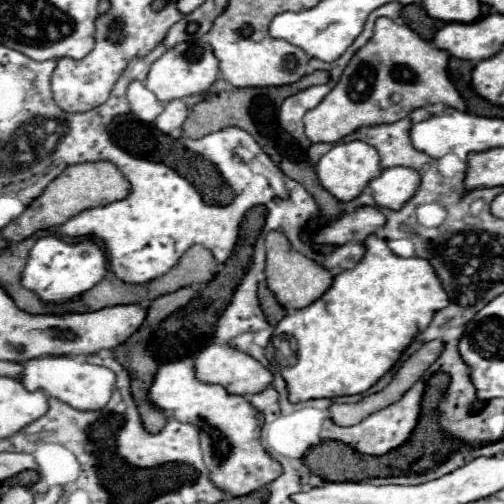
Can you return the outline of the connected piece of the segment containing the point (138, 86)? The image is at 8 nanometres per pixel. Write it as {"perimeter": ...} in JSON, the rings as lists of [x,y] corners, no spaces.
{"perimeter":[[[134,81],[128,87],[126,95],[128,95],[130,111],[144,123],[152,123],[164,111],[164,103],[160,103],[156,95],[152,95],[152,91],[146,89],[144,83],[140,81]]]}

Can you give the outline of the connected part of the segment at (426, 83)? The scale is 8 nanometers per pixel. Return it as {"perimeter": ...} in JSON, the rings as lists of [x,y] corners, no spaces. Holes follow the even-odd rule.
{"perimeter":[[[380,17],[374,25],[374,35],[348,61],[346,69],[342,71],[338,85],[314,109],[310,109],[304,115],[306,137],[314,143],[336,143],[338,139],[354,133],[360,127],[394,123],[396,119],[402,119],[404,115],[408,115],[412,109],[418,109],[422,105],[434,105],[434,103],[442,103],[442,105],[448,105],[452,109],[464,111],[466,105],[464,105],[460,93],[456,91],[456,87],[450,83],[450,79],[446,75],[446,65],[448,65],[448,53],[446,51],[432,47],[428,41],[424,41],[408,25],[396,23],[388,17]],[[394,93],[400,95],[400,103],[398,103],[400,107],[386,107],[386,99],[390,99]]]}

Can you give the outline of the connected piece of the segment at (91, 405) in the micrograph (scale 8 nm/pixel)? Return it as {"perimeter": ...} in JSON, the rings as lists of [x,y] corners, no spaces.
{"perimeter":[[[38,357],[38,359],[30,359],[30,361],[22,361],[22,375],[20,375],[20,383],[28,389],[28,391],[36,391],[42,389],[46,395],[56,397],[72,407],[76,407],[78,411],[94,411],[94,409],[102,409],[114,389],[114,381],[116,375],[112,371],[108,371],[106,367],[98,367],[80,359],[72,359],[72,357]]]}

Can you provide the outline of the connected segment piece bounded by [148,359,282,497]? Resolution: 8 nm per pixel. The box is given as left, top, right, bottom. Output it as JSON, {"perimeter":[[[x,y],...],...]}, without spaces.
{"perimeter":[[[192,359],[160,365],[148,391],[148,399],[158,409],[174,415],[178,421],[196,425],[200,429],[204,463],[210,479],[230,497],[250,495],[280,477],[282,467],[260,445],[260,427],[264,419],[262,413],[258,413],[244,397],[228,393],[222,385],[200,383],[194,377]]]}

